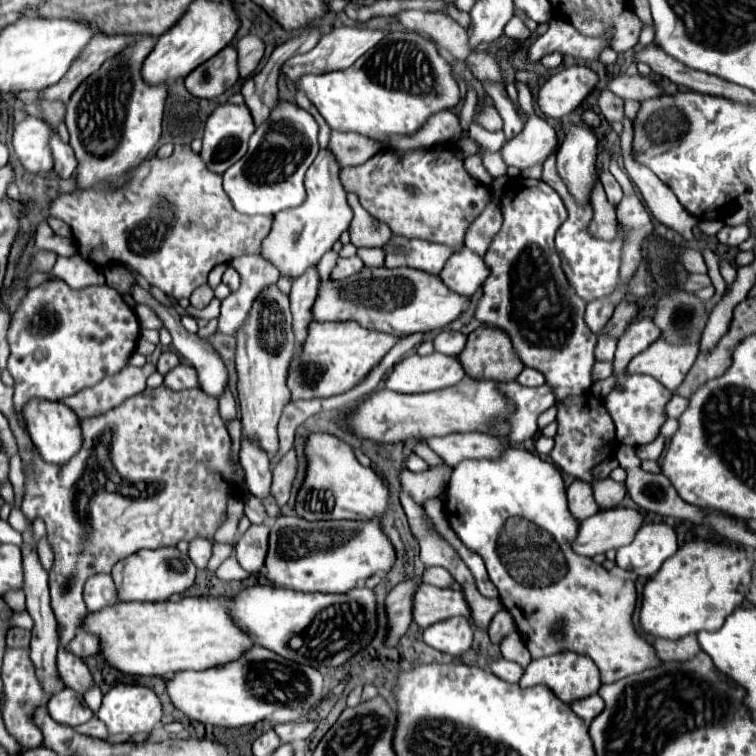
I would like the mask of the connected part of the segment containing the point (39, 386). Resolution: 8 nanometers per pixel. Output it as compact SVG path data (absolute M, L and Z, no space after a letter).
M52 278L44 284L32 288L20 304L20 310L12 316L8 328L8 342L10 342L10 360L8 372L14 378L14 412L22 428L26 428L22 408L32 398L44 400L60 400L76 390L84 390L104 374L116 374L126 366L128 356L136 350L138 342L138 318L133 308L130 308L124 298L110 286L88 286L82 290L72 290L66 282Z

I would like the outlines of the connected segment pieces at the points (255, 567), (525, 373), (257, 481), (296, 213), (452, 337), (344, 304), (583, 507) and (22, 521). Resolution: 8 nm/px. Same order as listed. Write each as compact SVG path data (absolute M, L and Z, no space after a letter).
M260 524L260 526L250 526L238 540L236 544L236 556L240 566L250 572L256 574L260 572L262 564L264 564L264 554L268 550L268 526Z
M524 368L516 380L518 380L522 386L540 386L540 384L546 382L544 376L542 376L538 370L534 370L534 368Z
M244 446L240 450L240 462L246 472L246 484L248 490L264 500L270 498L270 486L272 486L272 472L270 472L270 460L262 450L256 450L256 446Z
M320 150L314 164L306 172L306 192L308 198L302 206L282 210L274 216L272 230L264 238L260 246L260 256L278 268L280 276L290 280L300 278L310 266L316 266L320 258L332 250L332 244L340 238L344 230L348 230L352 220L352 210L346 202L346 190L340 186L338 178L340 166L328 150Z
M444 330L434 338L434 348L440 354L446 356L460 356L462 350L466 346L466 336L462 332L454 332L454 330Z
M364 268L360 274L354 274L344 282L322 282L312 310L314 320L320 322L354 320L360 322L364 328L410 336L416 332L442 330L450 322L458 320L466 312L468 304L468 296L452 292L434 274L414 268Z
M574 480L568 488L568 508L572 512L572 516L582 522L584 518L594 516L596 512L600 512L594 496L592 496L592 486L588 482L582 480Z
M12 504L12 514L10 514L8 522L10 522L10 526L12 526L14 530L18 530L18 532L24 532L24 530L28 528L28 520L24 518L24 514L22 514L20 510L14 508L14 504Z

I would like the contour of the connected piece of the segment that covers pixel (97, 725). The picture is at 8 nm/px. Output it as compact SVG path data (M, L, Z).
M94 716L92 720L88 720L86 724L80 724L74 728L78 734L84 734L84 736L92 736L92 738L106 738L108 732L106 732L106 726Z

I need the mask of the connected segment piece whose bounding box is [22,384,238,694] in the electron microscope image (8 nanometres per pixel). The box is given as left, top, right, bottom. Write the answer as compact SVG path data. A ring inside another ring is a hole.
M164 384L146 388L134 398L128 398L124 406L100 414L100 418L82 422L82 436L82 450L68 466L48 466L46 462L40 462L40 456L36 454L36 470L40 470L40 474L36 474L38 482L26 486L22 502L22 512L30 520L40 516L46 522L48 540L56 554L54 566L48 572L52 610L60 626L56 666L64 686L80 694L90 688L92 676L84 660L68 652L68 644L80 632L80 626L88 616L82 598L84 582L92 574L110 574L120 560L142 548L176 546L180 540L190 542L196 536L210 538L226 512L226 496L238 488L228 458L230 434L218 414L218 402L208 398L200 388L186 388L180 392Z

